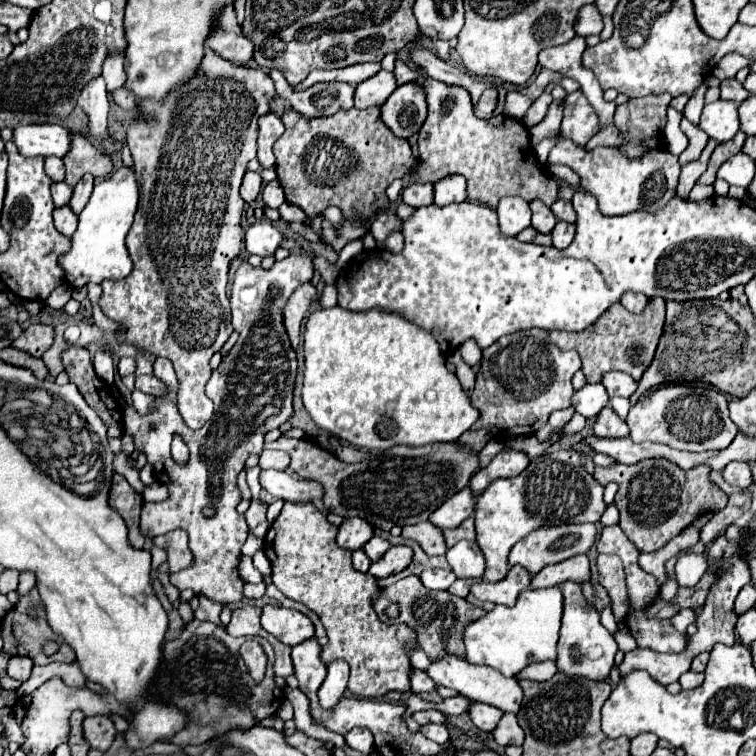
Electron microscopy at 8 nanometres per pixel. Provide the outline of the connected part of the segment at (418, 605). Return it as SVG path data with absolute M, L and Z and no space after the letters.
M407 576L403 580L399 580L393 586L381 588L379 598L373 598L373 610L377 612L379 620L387 622L387 614L385 608L391 602L397 602L401 606L401 614L395 618L395 622L405 622L411 630L415 630L419 646L425 650L425 654L429 658L441 658L445 654L455 654L455 656L465 656L465 646L463 646L463 630L465 624L469 624L471 620L477 620L479 616L485 614L483 608L477 608L473 604L469 604L465 598L457 598L449 592L433 592L429 588L425 588L419 580L419 576Z

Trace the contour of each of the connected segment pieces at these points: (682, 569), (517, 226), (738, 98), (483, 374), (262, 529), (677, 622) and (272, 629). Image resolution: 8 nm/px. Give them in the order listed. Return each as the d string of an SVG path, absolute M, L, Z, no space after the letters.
M693 552L681 554L677 564L675 564L675 576L677 576L679 586L693 588L701 580L701 576L705 572L707 572L707 558L705 558L705 554L693 554Z
M503 198L497 206L499 226L505 236L517 236L523 228L531 224L529 204L521 198Z
M729 78L729 80L721 82L721 98L741 104L745 98L749 98L749 92L735 78Z
M531 328L531 330L521 330L513 332L509 336L503 336L495 344L483 350L481 358L481 368L477 374L475 390L471 396L471 404L481 412L479 420L473 424L473 430L485 428L491 436L495 438L515 438L515 436L525 436L541 426L547 424L547 418L555 410L563 410L571 406L571 396L575 394L571 386L573 374L581 368L581 358L575 350L559 350L551 340L549 340L549 330L541 328Z
M251 500L251 506L245 512L247 524L249 524L249 534L263 536L269 530L269 522L265 518L265 512L267 512L267 504L263 504L259 500Z
M681 610L677 616L671 618L671 622L673 622L673 626L675 626L679 632L685 634L687 626L689 626L691 622L695 622L695 612L693 612L693 610Z
M265 606L261 626L287 646L297 646L313 636L313 624L305 614L281 606Z

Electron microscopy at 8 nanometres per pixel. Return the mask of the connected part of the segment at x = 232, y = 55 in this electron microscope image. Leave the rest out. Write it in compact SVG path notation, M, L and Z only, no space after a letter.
M227 4L219 14L219 20L215 20L215 28L209 34L205 46L213 48L221 58L233 64L245 66L253 60L253 42L243 36L233 4Z

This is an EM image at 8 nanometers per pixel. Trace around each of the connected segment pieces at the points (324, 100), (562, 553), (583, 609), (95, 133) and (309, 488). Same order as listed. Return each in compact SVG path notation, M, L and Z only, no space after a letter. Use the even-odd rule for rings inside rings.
M271 70L269 76L273 78L273 82L277 76L281 76L279 82L275 82L277 96L285 98L291 108L295 108L299 114L303 114L307 118L333 116L339 110L353 108L355 86L351 86L351 84L319 82L307 90L295 90L279 70Z
M561 524L561 526L545 526L537 528L537 532L525 536L525 540L519 540L511 552L509 552L509 564L521 564L527 568L531 576L535 576L539 570L543 570L547 564L563 562L565 558L571 558L575 554L585 554L597 538L595 524Z
M563 582L563 624L561 624L561 638L559 638L559 656L557 656L557 668L559 672L565 672L569 676L585 676L591 680L605 680L613 668L613 658L617 652L617 642L613 640L613 634L609 634L601 622L599 612L589 606L581 592L581 584L577 582Z
M101 76L85 84L81 90L81 96L77 98L77 104L87 112L89 116L89 136L103 146L103 140L109 136L107 132L107 112L109 112L109 98L105 90L105 82Z
M261 470L259 484L263 490L281 500L311 500L321 498L321 484L311 480L295 480L293 476L279 470Z

